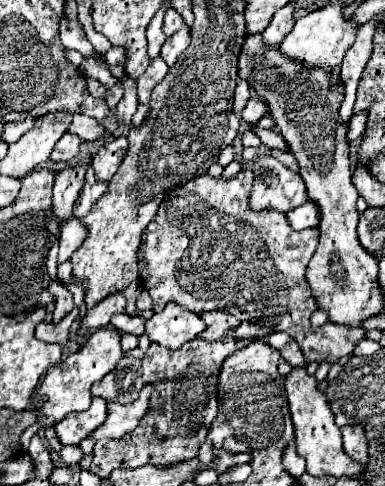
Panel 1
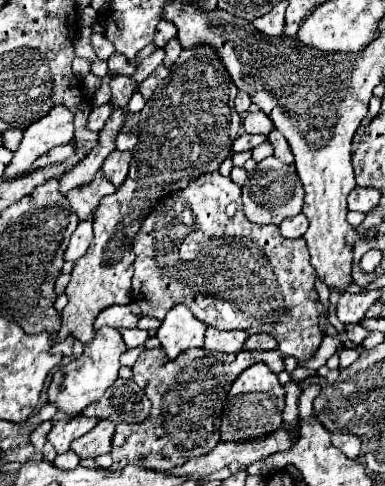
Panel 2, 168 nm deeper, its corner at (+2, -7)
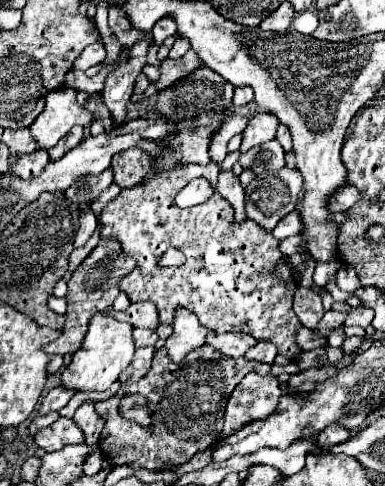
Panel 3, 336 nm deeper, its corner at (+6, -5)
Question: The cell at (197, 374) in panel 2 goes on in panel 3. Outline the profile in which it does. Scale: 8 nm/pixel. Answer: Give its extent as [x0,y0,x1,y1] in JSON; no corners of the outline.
[96,345,272,469]

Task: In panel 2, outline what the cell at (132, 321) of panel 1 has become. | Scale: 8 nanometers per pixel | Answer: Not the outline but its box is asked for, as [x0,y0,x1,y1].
[120,329,150,349]

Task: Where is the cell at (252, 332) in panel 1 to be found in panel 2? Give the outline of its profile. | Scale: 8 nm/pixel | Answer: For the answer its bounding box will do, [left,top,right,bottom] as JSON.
[246,333,278,351]

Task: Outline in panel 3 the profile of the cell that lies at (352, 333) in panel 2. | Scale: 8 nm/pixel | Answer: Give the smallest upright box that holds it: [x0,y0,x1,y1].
[294,287,324,329]

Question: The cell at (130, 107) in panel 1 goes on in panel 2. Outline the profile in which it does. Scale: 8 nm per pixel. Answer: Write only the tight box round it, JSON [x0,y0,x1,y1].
[134,49,164,83]

